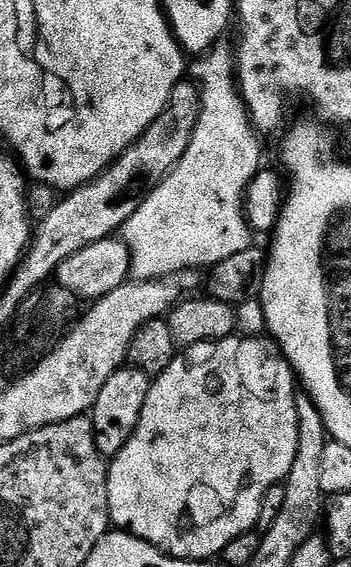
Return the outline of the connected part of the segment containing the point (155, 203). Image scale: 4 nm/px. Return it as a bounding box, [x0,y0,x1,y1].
[120,42,262,281]

